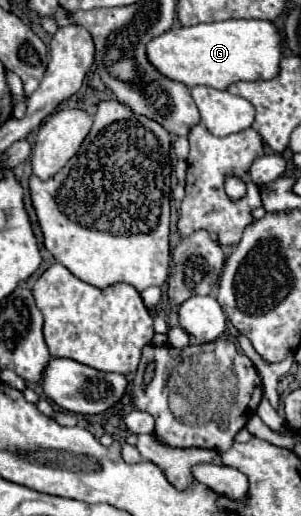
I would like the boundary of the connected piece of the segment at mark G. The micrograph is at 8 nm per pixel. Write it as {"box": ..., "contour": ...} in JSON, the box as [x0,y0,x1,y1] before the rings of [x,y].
{"box":[147,19,283,89],"contour":[[[227,19],[193,27],[173,27],[147,45],[147,57],[163,75],[181,81],[187,87],[209,85],[227,89],[237,81],[269,81],[277,77],[281,71],[283,47],[281,35],[271,21]]]}

